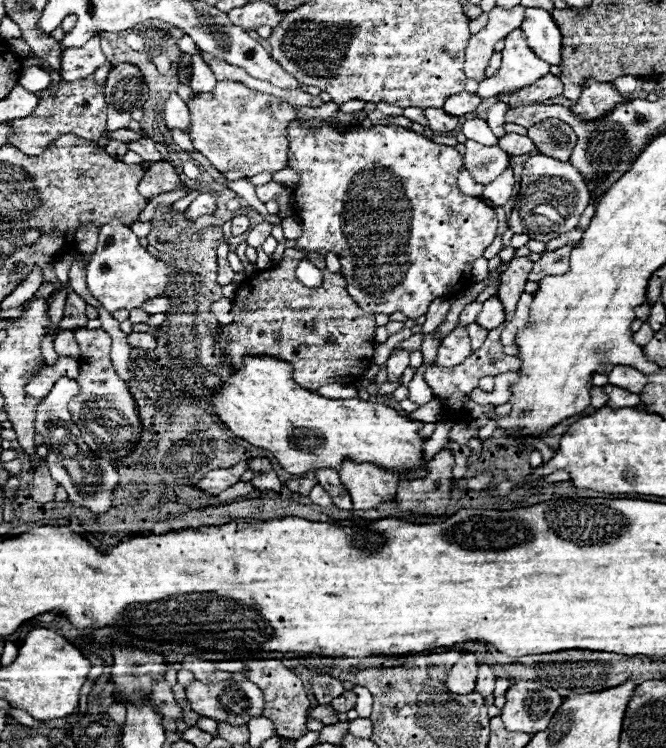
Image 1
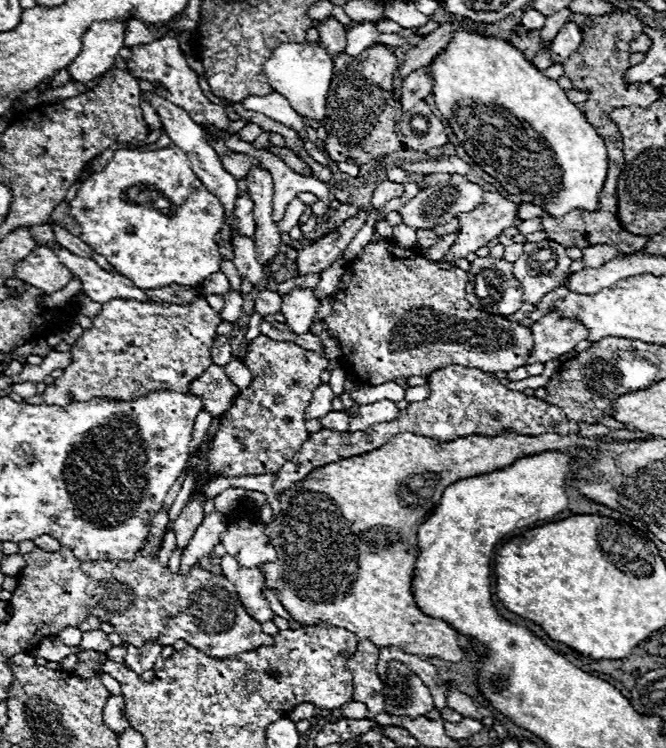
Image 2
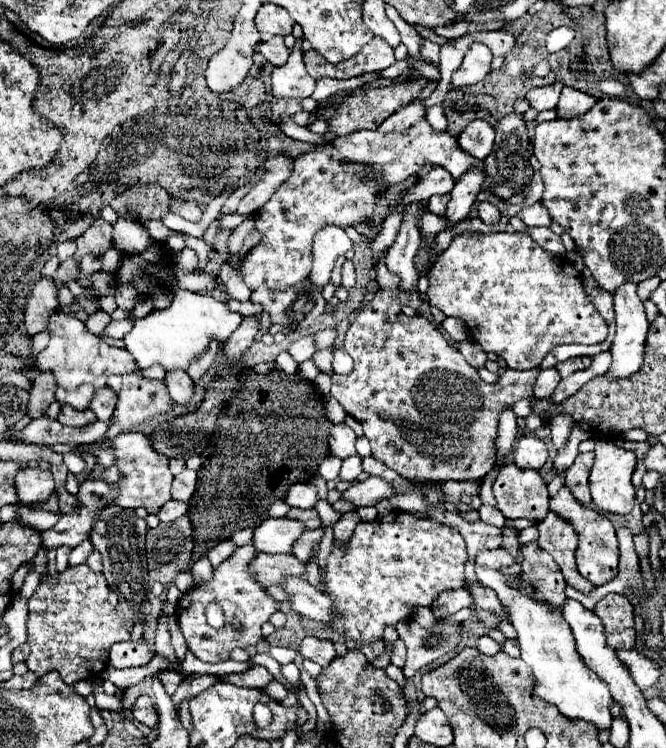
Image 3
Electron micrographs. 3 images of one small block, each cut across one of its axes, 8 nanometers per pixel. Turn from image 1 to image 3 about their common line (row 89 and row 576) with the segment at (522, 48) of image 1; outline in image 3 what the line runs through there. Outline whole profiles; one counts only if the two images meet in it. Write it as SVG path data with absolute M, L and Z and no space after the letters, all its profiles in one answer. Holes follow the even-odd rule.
M475 564L475 571L480 584L492 588L500 602L508 608L510 622L518 632L518 642L522 650L522 660L532 668L536 678L536 694L546 702L554 704L566 718L570 720L586 720L594 722L600 730L608 728L612 722L610 706L614 702L610 688L604 680L598 678L596 672L586 668L580 654L574 648L574 636L568 622L562 618L560 610L556 610L550 602L538 600L534 594L534 586L530 582L520 580L518 576L508 576L500 570L488 569ZM516 582L518 586L510 586Z

